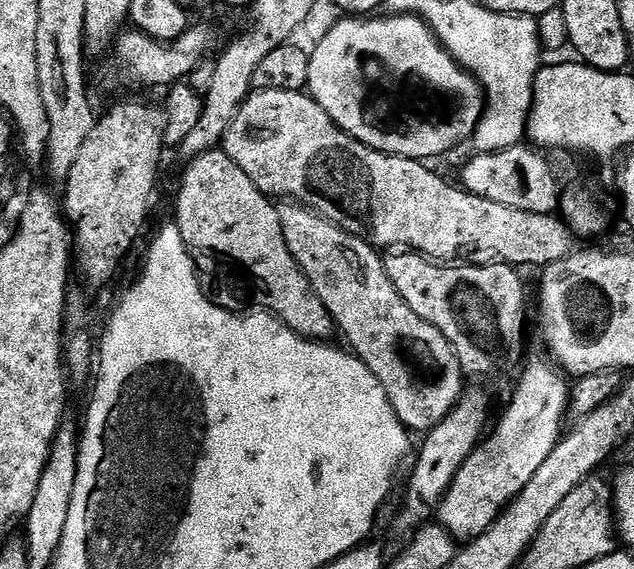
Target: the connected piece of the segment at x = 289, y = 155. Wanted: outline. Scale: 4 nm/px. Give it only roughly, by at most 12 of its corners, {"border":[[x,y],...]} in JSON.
{"border":[[249,93],[222,142],[265,195],[441,266],[553,265],[578,238]]}

